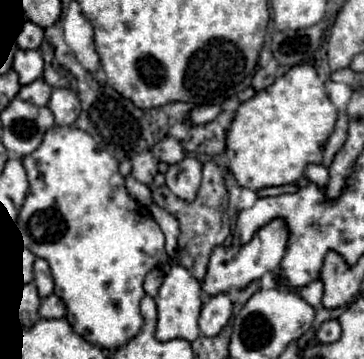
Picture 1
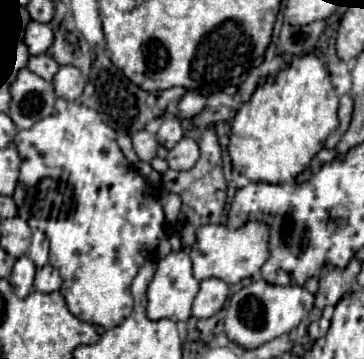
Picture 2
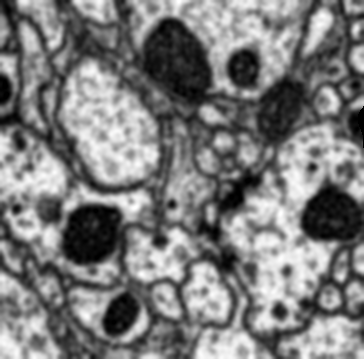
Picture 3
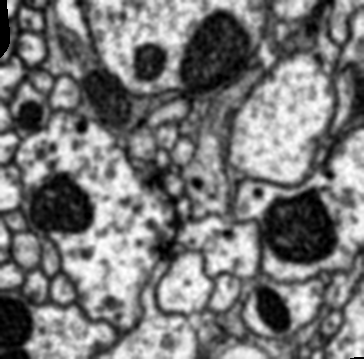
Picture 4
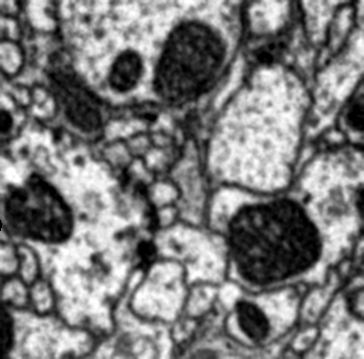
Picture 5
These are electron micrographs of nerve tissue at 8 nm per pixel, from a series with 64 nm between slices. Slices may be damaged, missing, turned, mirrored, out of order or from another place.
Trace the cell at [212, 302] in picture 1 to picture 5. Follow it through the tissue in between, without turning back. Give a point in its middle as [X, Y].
[203, 296]

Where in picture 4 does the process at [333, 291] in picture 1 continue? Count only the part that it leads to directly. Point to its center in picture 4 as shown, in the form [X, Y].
[340, 293]

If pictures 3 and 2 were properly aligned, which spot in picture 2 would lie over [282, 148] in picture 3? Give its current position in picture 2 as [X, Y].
[110, 134]

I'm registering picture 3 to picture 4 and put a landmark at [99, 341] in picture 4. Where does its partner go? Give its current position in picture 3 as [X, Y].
[290, 349]

